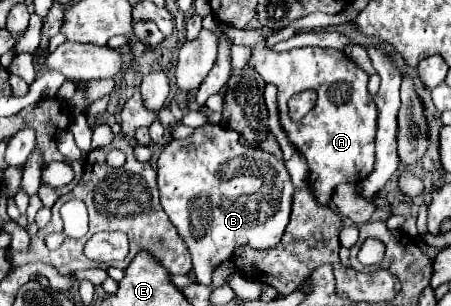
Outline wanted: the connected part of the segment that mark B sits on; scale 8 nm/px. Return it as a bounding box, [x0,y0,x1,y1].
[157,123,295,285]

